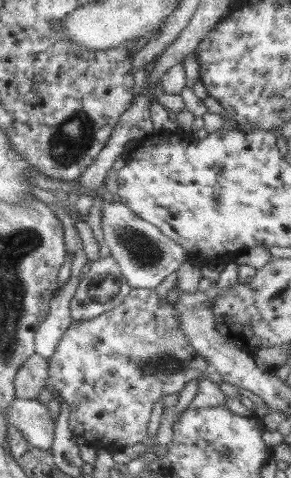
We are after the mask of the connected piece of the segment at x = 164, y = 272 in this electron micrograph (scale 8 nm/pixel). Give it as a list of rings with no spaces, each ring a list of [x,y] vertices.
[[[103,200],[102,208],[104,244],[108,246],[114,262],[118,262],[126,282],[134,290],[158,288],[166,276],[174,275],[189,260],[188,252],[181,244],[166,236],[155,224],[144,220],[126,204]]]

